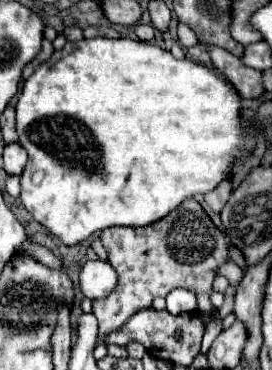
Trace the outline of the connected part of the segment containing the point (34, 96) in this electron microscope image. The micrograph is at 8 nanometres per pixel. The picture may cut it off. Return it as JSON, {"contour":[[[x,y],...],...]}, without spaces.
{"contour":[[[94,37],[94,39],[82,39],[76,43],[66,43],[62,53],[56,51],[50,63],[40,65],[30,79],[26,79],[22,93],[18,97],[16,105],[16,129],[20,135],[20,145],[28,151],[28,165],[20,177],[22,181],[22,195],[20,201],[26,211],[32,213],[32,217],[44,225],[54,237],[58,237],[64,245],[74,247],[86,241],[96,231],[102,231],[106,227],[122,225],[122,227],[146,227],[154,221],[160,221],[170,211],[174,211],[186,197],[204,195],[206,191],[216,189],[224,179],[234,177],[234,167],[238,161],[244,161],[256,147],[256,141],[250,137],[250,133],[242,127],[242,103],[238,89],[226,81],[220,73],[216,73],[210,65],[202,65],[190,57],[176,59],[170,51],[154,45],[154,43],[142,43],[134,39],[106,39],[106,37]]]}

